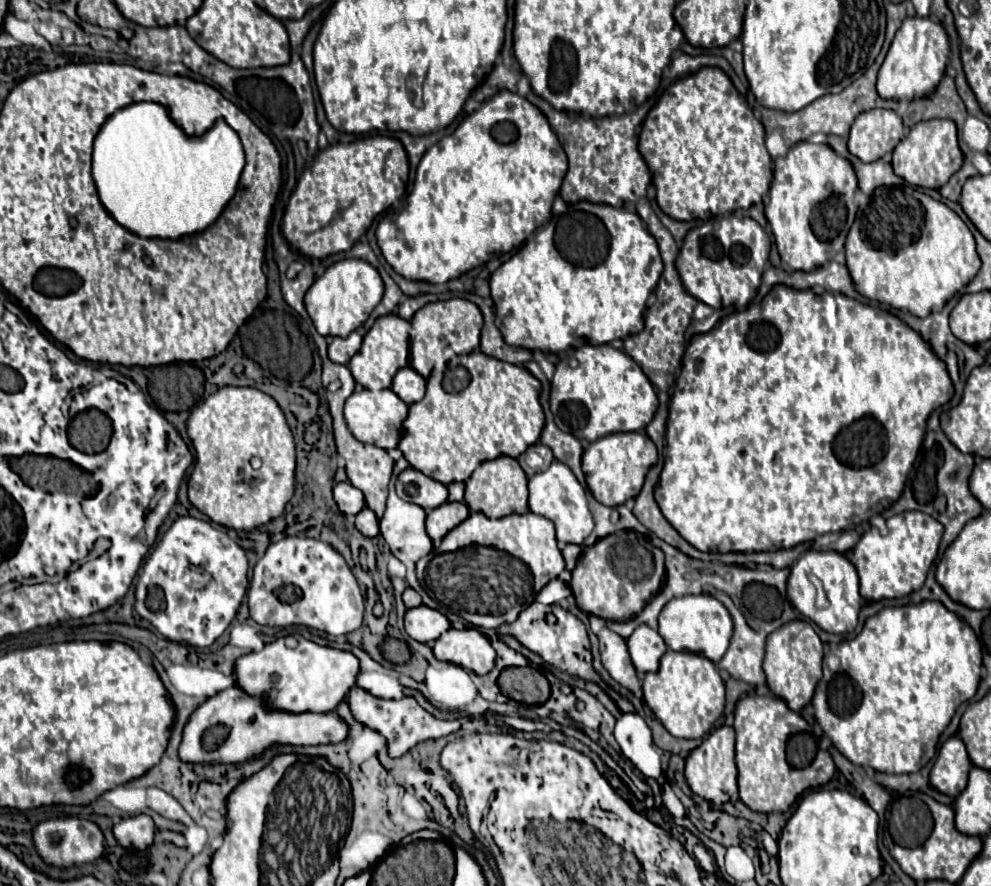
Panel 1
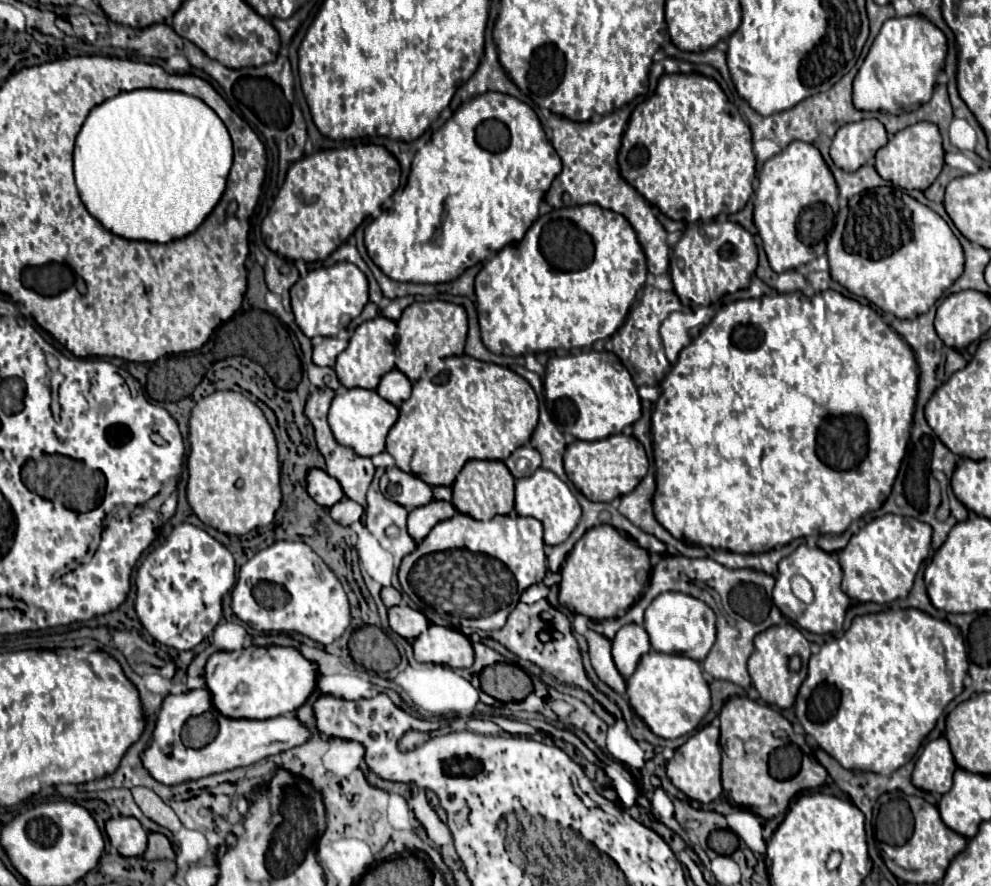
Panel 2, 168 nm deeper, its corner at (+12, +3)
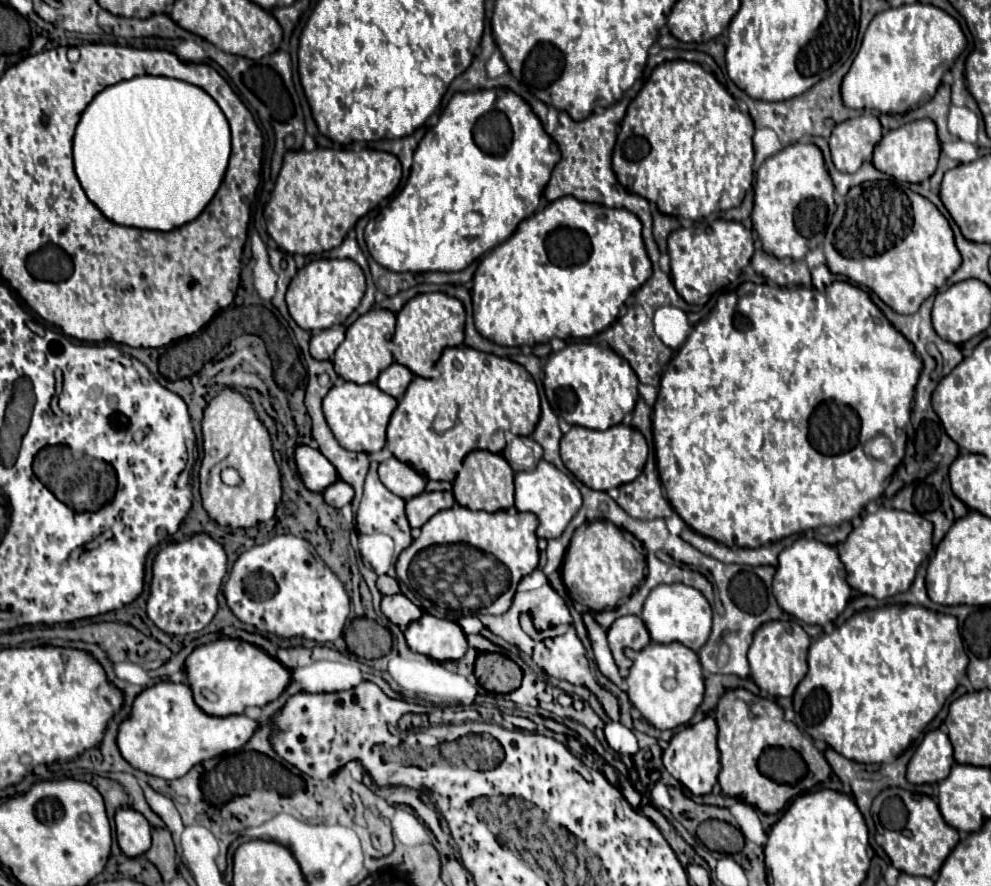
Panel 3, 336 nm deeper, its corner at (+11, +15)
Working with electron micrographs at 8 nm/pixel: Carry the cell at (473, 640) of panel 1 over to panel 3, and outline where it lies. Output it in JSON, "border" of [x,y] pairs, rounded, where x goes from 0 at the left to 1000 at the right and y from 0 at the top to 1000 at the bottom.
{"border":[[[426,693],[424,700],[418,700],[416,704],[412,704],[412,709],[408,711],[408,718],[410,718],[410,727],[414,734],[428,738],[440,747],[464,745],[470,738],[470,729],[472,729],[466,709],[460,702],[444,700],[444,698],[438,698],[434,693]]]}

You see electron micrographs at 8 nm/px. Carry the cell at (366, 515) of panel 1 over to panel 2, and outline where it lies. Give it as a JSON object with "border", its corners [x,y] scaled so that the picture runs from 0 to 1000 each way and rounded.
{"border":[[[346,562],[344,567],[340,567],[334,576],[334,585],[346,594],[354,594],[356,589],[362,589],[364,580],[366,580],[366,573],[362,569],[358,569],[356,564],[352,562]]]}

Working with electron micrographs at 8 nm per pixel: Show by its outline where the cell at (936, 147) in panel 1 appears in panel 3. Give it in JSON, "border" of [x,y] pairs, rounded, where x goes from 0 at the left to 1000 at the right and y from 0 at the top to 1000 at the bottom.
{"border":[[[924,135],[916,138],[906,147],[898,147],[890,153],[890,158],[882,167],[882,190],[902,199],[906,205],[916,205],[916,208],[926,208],[930,203],[936,203],[947,185],[949,176],[949,160],[945,153],[945,142],[940,135]]]}

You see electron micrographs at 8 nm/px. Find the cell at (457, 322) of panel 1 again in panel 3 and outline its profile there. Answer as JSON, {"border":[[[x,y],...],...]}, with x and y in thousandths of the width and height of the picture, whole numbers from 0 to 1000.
{"border":[[[436,330],[436,332],[422,332],[416,339],[412,339],[412,343],[408,343],[408,348],[400,354],[402,363],[400,363],[398,379],[395,385],[394,395],[399,404],[399,409],[410,413],[416,422],[426,424],[426,427],[434,427],[436,422],[436,413],[442,409],[444,400],[448,393],[454,391],[469,391],[468,376],[469,376],[469,349],[466,341],[462,336],[456,336],[448,330]]]}

